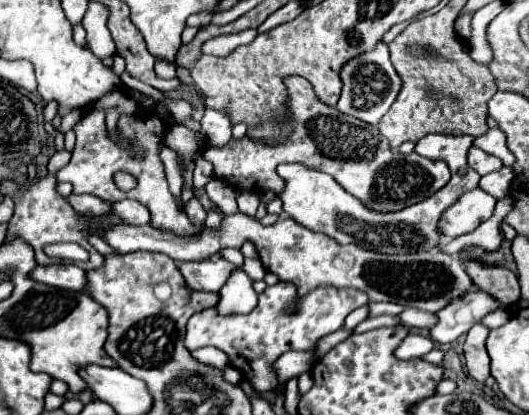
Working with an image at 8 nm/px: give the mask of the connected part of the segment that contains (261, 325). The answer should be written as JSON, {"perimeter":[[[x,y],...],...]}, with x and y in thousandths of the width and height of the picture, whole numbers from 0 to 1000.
{"perimeter":[[[526,680],[518,689],[503,689],[495,708],[488,708],[491,728],[469,757],[408,757],[408,742],[389,742],[371,752],[355,771],[352,800],[352,839],[382,839],[405,834],[427,848],[435,882],[457,896],[457,906],[473,920],[484,949],[499,949],[522,935],[522,896],[518,872],[529,853],[544,843],[586,843],[597,834],[605,814],[628,805],[650,786],[650,766],[677,737],[692,733],[692,708],[681,699],[635,699],[631,689],[601,689],[586,699],[563,733],[563,752],[544,757],[541,747],[560,723],[560,689],[548,680]]]}

